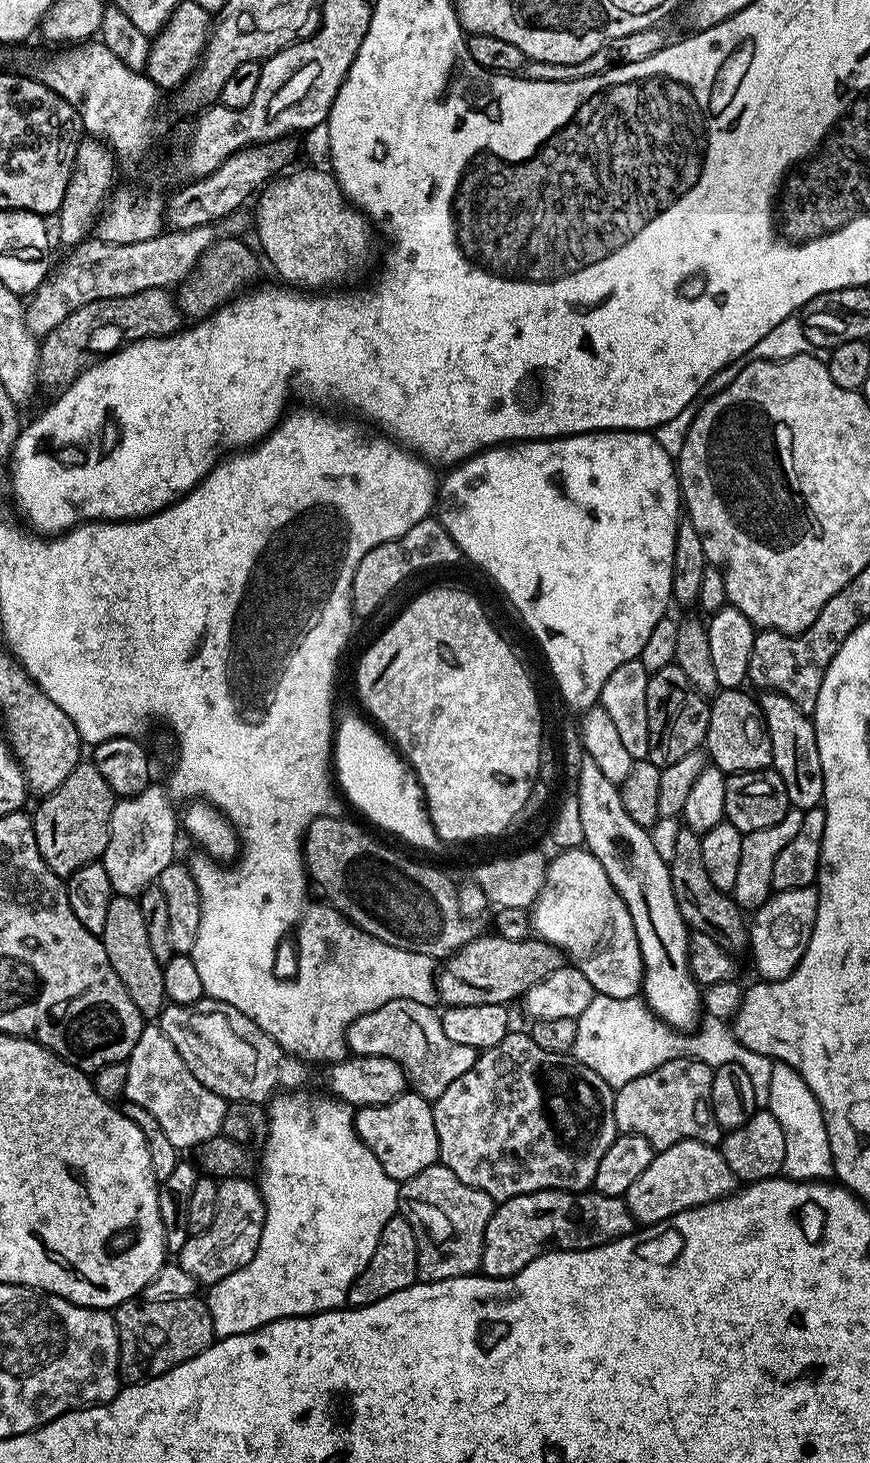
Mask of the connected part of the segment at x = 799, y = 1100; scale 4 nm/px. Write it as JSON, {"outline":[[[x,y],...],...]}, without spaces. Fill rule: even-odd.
{"outline":[[[773,1063],[770,1074],[770,1098],[767,1111],[778,1118],[782,1134],[786,1137],[786,1158],[783,1175],[790,1180],[823,1180],[833,1175],[832,1155],[830,1154],[830,1134],[826,1134],[826,1118],[818,1098],[806,1086],[802,1074],[788,1064]]]}

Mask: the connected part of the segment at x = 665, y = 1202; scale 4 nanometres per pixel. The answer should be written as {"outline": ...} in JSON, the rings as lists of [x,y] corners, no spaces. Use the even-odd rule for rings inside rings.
{"outline":[[[679,1140],[674,1146],[661,1148],[653,1155],[650,1166],[646,1166],[645,1172],[638,1177],[638,1182],[630,1186],[630,1190],[622,1199],[627,1204],[633,1221],[637,1225],[647,1226],[668,1220],[682,1210],[697,1208],[730,1196],[737,1184],[736,1175],[730,1170],[730,1166],[726,1166],[726,1158],[722,1158],[719,1147],[704,1144],[701,1140]]]}

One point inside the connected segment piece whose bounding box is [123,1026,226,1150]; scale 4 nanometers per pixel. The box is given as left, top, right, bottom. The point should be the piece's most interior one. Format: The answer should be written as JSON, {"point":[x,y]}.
{"point":[156,1079]}

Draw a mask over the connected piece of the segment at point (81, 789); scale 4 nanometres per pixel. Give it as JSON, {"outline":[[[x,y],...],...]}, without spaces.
{"outline":[[[81,762],[77,768],[70,770],[70,778],[66,778],[66,782],[58,786],[58,790],[54,790],[39,801],[40,809],[34,812],[32,825],[40,857],[46,862],[46,866],[50,866],[55,876],[70,877],[74,874],[74,870],[97,863],[103,857],[110,830],[112,807],[116,802],[117,797],[113,796],[110,786],[106,786],[106,778],[102,778],[102,774],[98,774],[98,770],[90,762]]]}

